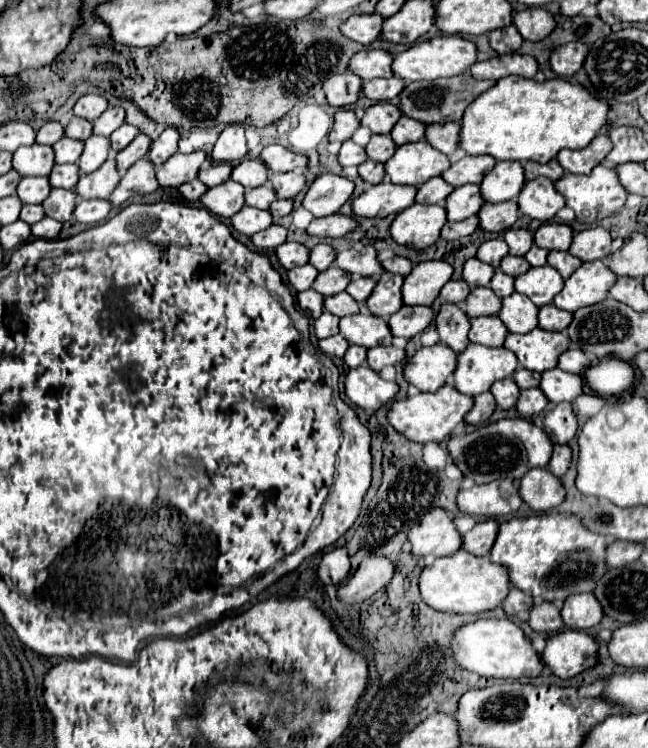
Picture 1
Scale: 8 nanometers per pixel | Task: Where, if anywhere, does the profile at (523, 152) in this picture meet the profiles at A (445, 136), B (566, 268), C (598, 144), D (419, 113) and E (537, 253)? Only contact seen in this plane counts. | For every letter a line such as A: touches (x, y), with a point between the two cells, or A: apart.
A: touches (460, 135)
B: apart
C: touches (576, 149)
D: touches (473, 100)
E: apart

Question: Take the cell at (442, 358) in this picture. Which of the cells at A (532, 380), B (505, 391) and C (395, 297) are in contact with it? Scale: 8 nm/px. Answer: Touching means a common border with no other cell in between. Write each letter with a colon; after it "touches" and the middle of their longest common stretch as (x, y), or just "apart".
A: apart
B: apart
C: apart

